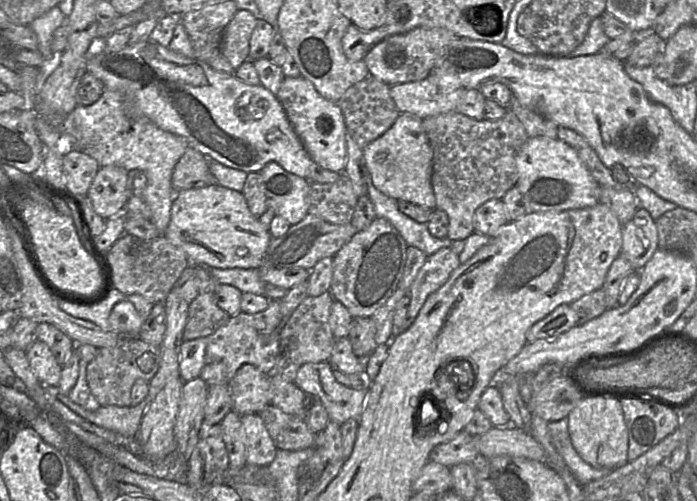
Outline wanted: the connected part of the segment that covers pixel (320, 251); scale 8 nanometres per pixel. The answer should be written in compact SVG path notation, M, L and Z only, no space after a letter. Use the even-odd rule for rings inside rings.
M308 214L280 238L272 239L263 256L260 269L302 268L311 270L323 258L333 258L347 244L356 229L350 224L337 225Z

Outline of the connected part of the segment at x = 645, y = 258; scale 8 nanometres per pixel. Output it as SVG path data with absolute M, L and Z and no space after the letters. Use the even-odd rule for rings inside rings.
M639 207L634 217L622 225L622 248L620 254L636 271L641 271L659 248L655 219Z

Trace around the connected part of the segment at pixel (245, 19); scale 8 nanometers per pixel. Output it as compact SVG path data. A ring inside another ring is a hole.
M239 10L224 29L220 54L236 70L249 59L251 34L258 18L248 10Z

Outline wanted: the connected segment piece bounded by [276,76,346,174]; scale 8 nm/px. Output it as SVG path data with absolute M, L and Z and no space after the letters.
M286 76L276 98L311 159L323 170L343 173L346 166L346 127L338 105L321 96L302 76Z

